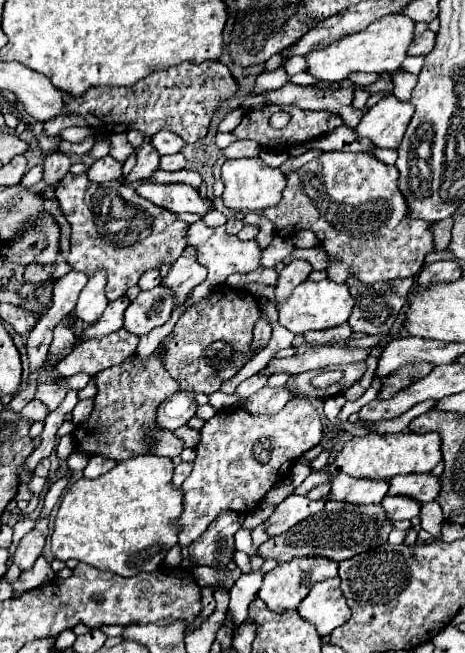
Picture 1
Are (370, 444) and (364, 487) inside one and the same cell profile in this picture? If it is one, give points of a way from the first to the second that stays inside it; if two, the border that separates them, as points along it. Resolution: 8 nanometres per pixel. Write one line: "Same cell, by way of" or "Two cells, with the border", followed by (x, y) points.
Two cells, with the border (329, 499), (332, 491), (332, 480), (337, 473), (351, 474), (352, 476), (360, 478), (373, 478), (390, 481)

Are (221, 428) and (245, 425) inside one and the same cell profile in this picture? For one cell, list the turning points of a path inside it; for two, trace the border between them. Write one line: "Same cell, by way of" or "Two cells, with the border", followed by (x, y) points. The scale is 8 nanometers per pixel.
Same cell, by way of (233, 428)

